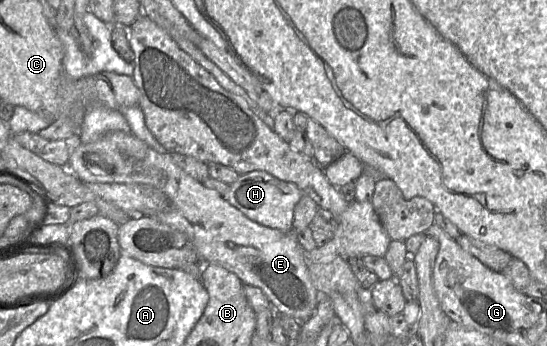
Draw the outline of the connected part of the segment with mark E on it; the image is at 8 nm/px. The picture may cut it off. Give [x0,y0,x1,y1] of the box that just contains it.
[67,131,320,322]

